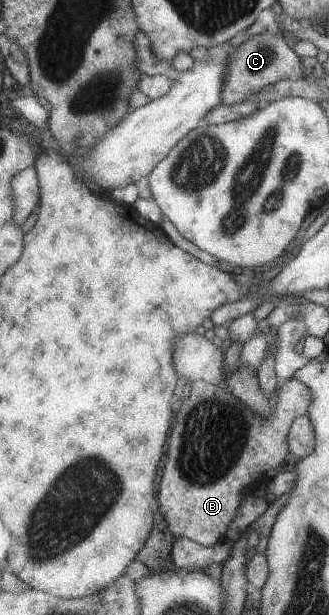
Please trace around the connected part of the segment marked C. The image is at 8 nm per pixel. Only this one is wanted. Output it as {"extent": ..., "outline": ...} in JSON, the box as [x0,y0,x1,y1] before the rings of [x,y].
{"extent":[223,26,305,106],"outline":[[[273,26],[263,32],[251,36],[238,46],[227,58],[227,72],[224,78],[223,103],[231,106],[246,101],[249,95],[260,88],[279,82],[280,80],[302,80],[305,73],[305,59],[296,55],[291,47],[291,40]]]}

